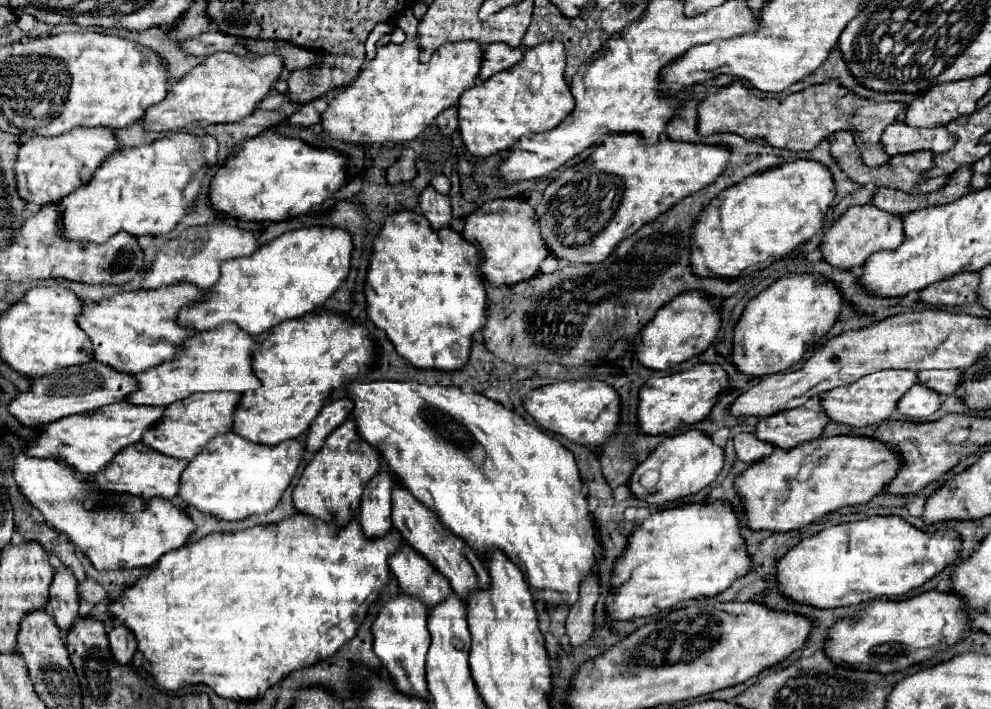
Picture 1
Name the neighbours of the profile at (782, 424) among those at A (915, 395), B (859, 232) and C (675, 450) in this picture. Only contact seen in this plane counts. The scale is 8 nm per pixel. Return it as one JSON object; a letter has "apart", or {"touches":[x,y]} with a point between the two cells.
{"A":"apart","B":"apart","C":"apart"}

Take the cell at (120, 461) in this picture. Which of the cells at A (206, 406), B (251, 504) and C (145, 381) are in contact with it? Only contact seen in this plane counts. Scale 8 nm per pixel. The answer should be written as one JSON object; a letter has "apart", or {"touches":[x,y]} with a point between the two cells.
{"A":{"touches":[163,452]},"B":{"touches":[179,478]},"C":"apart"}

